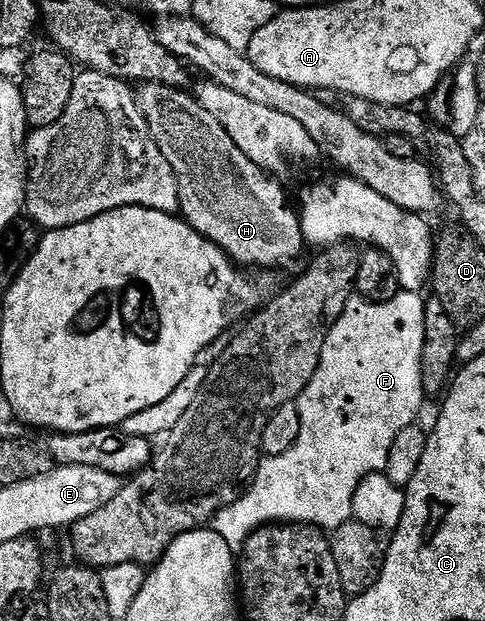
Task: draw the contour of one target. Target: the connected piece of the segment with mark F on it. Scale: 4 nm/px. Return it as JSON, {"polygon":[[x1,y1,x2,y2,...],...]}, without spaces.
{"polygon":[[398,292,394,298,387,300,386,302,368,302,365,298,360,296,350,297,349,301,345,303,343,312,338,318,333,319,327,333,325,336,325,343,321,349,321,359,319,360,315,372,311,376,311,380,307,384,307,388,303,393,301,393,300,398,297,399,297,411,299,412,299,440,291,448,287,448,287,452,283,452,279,456,274,458,262,457,260,464,257,466,257,475,253,477,252,482,249,484,249,489,247,491,247,502,249,498,249,530,256,532,266,524,296,524,301,528,316,528,321,532,332,532,339,529,343,523,350,521,353,518,352,502,355,496,356,489,359,488,360,482,364,480,365,477,371,476,372,474,382,473,387,468,387,456,391,456,391,444,395,444,395,436,399,436,399,432,403,432,403,428,414,425,418,421,417,413,421,410,421,405,427,401,427,395,425,393,425,385,421,379,421,357,423,356,423,340,425,339,425,304,426,299,422,297,420,293,417,292]]}

